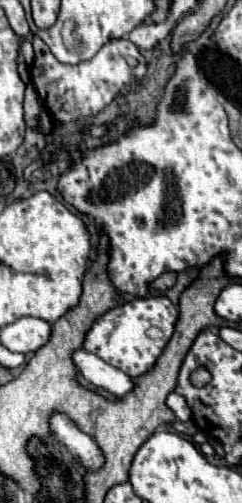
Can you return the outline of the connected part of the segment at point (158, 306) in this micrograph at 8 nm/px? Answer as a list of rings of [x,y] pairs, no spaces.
[[[147,295],[147,297],[137,297],[133,301],[127,301],[103,317],[95,321],[95,325],[89,329],[83,349],[89,353],[95,353],[101,357],[105,363],[121,369],[127,373],[131,379],[147,373],[157,357],[161,355],[163,347],[167,345],[169,337],[173,335],[175,323],[177,323],[177,309],[175,305],[163,297],[163,295]]]

